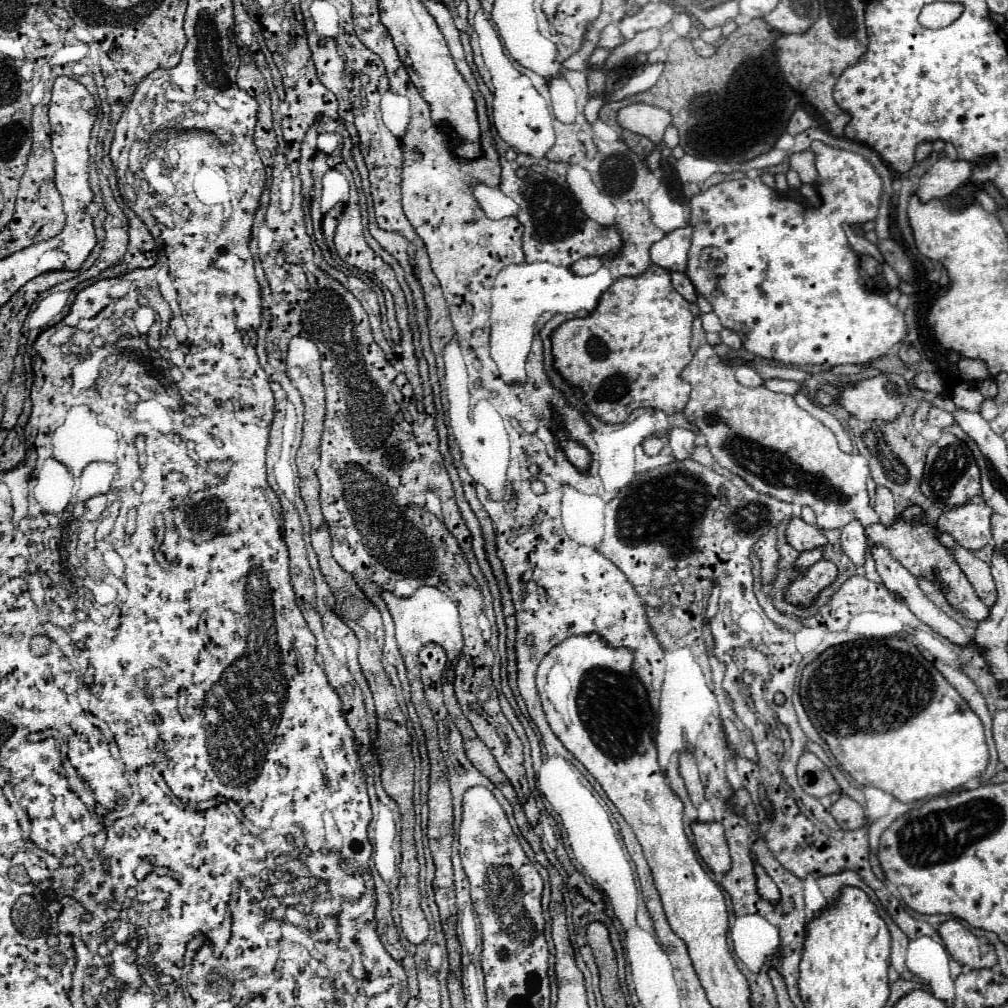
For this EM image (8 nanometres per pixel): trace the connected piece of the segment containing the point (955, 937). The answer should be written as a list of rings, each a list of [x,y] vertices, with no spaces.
[[[949,919],[939,925],[937,931],[959,965],[967,965],[969,969],[991,969],[997,965],[995,949],[987,943],[987,939],[975,937],[961,921]]]

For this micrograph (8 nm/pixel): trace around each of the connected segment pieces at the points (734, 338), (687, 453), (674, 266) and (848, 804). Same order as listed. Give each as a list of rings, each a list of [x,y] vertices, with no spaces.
[[[721,329],[721,341],[725,343],[725,345],[729,345],[731,349],[741,349],[741,337],[735,333],[735,331],[731,331],[731,329]]]
[[[671,429],[669,447],[671,447],[671,453],[677,461],[683,461],[683,459],[691,457],[691,453],[695,449],[693,439],[695,439],[695,433],[689,431],[689,429]]]
[[[687,225],[675,229],[651,247],[651,261],[667,271],[685,271],[689,245],[691,245],[691,227]]]
[[[841,795],[831,807],[829,807],[829,813],[835,817],[837,825],[841,829],[859,829],[865,825],[865,813],[863,813],[863,807],[847,797],[847,795]]]

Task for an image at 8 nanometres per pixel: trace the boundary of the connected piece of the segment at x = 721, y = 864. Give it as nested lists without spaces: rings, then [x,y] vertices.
[[[691,823],[695,847],[701,855],[701,859],[707,863],[707,867],[723,875],[731,867],[731,857],[725,841],[725,831],[721,823]]]

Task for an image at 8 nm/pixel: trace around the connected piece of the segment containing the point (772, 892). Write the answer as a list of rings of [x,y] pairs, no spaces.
[[[755,863],[755,871],[757,871],[757,887],[759,887],[759,895],[769,899],[769,901],[777,901],[779,899],[779,889],[777,885],[767,877],[767,873]]]

